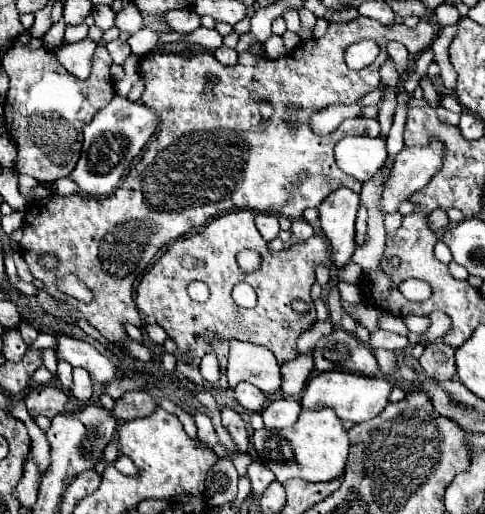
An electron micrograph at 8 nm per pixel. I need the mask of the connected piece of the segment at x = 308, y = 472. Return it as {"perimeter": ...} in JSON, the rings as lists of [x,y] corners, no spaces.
{"perimeter":[[[303,409],[295,425],[287,429],[259,429],[253,431],[253,445],[261,457],[261,461],[275,473],[279,483],[287,479],[299,477],[303,481],[319,483],[331,481],[343,475],[347,453],[349,453],[349,439],[347,431],[341,425],[341,419],[333,413],[333,409]]]}

